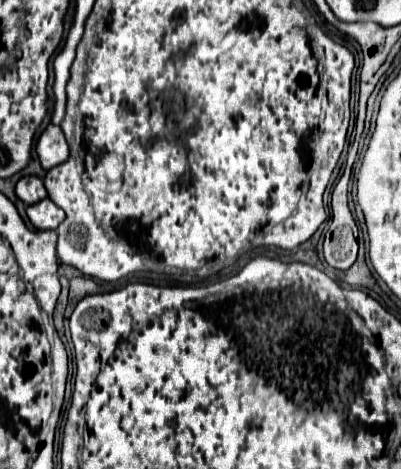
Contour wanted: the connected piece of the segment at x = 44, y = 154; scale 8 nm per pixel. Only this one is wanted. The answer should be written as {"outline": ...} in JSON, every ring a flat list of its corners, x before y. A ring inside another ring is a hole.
{"outline":[[48,124,44,128,44,132,40,134,40,138,36,142,36,154,38,154,38,160,44,170,54,168,56,164,62,164,68,158,70,150,68,150,68,144,66,144,66,138,64,138,60,126]]}

